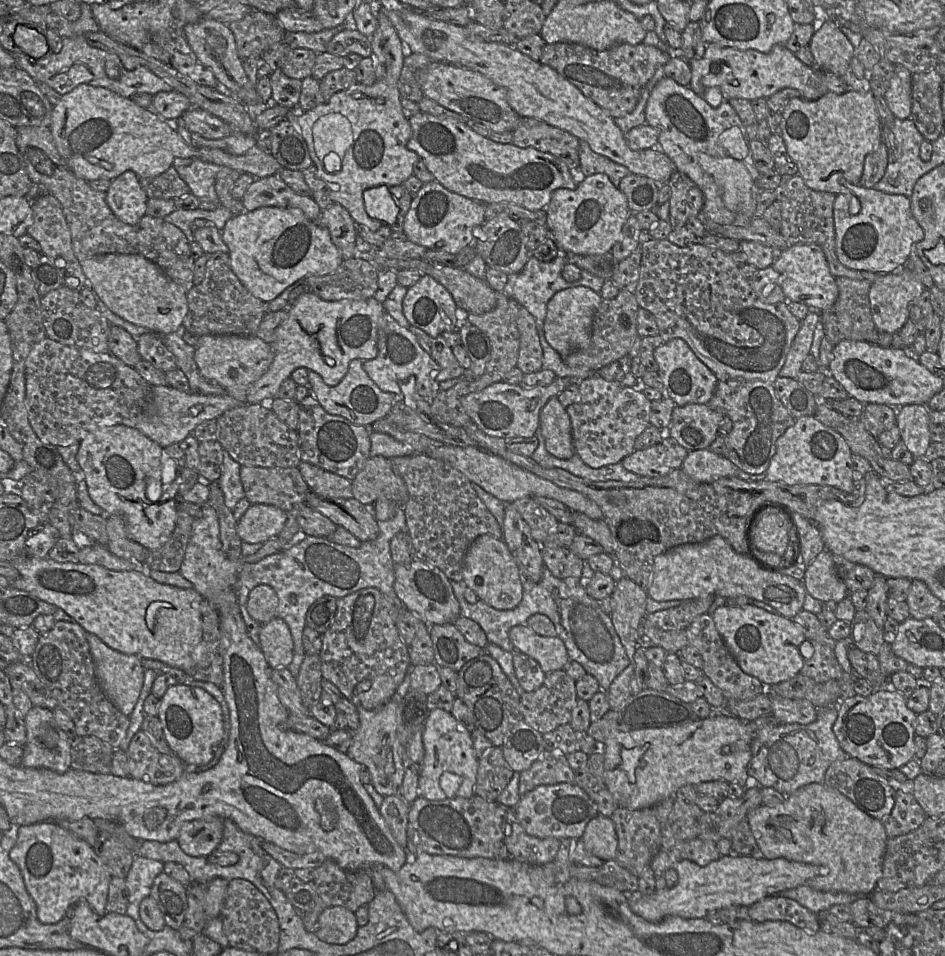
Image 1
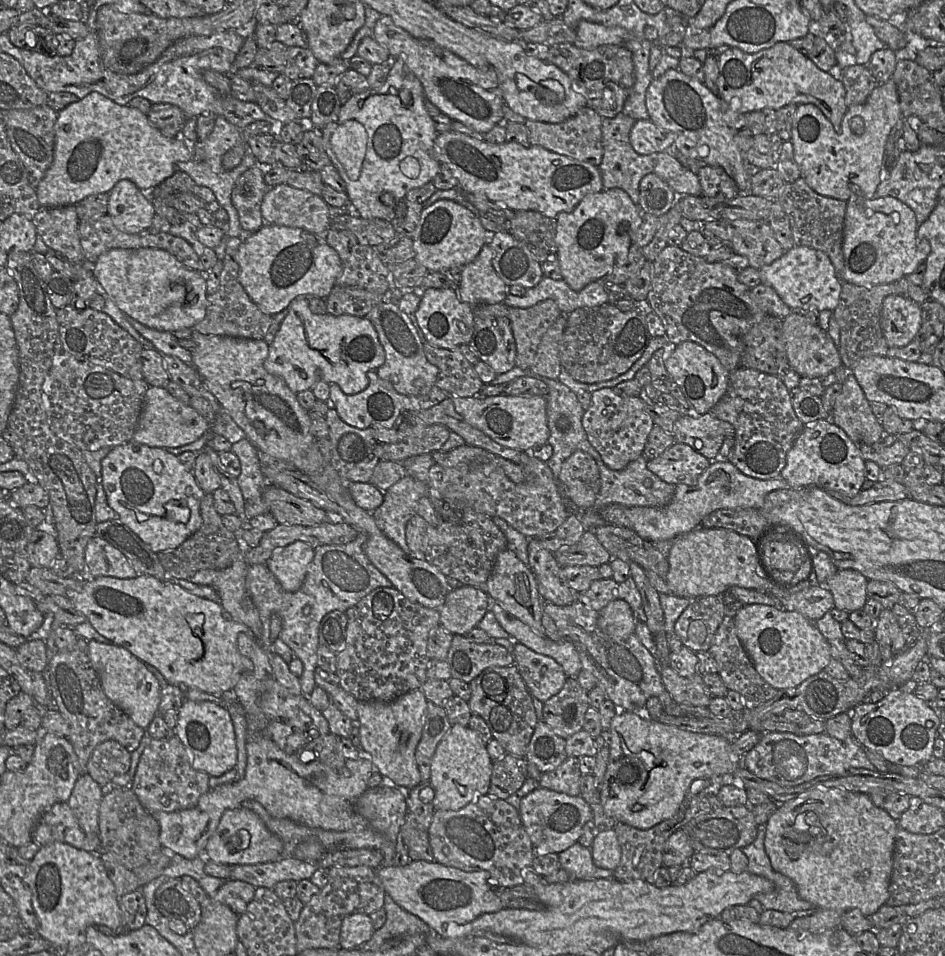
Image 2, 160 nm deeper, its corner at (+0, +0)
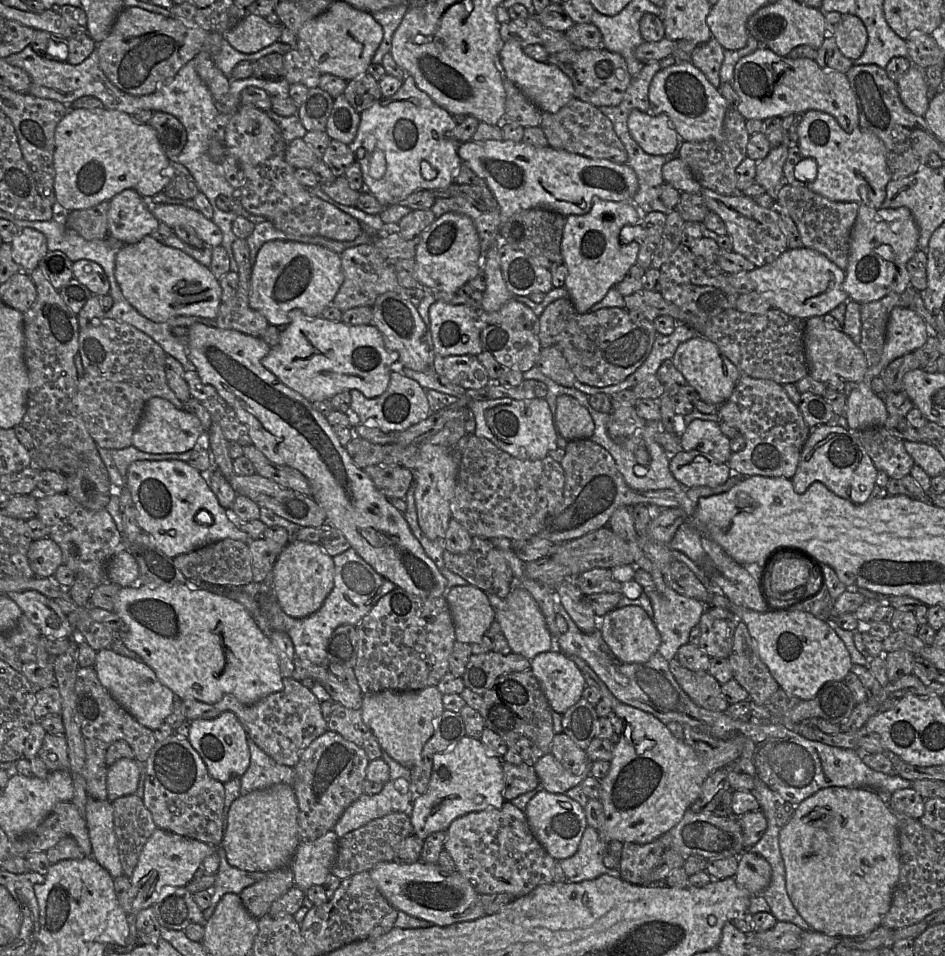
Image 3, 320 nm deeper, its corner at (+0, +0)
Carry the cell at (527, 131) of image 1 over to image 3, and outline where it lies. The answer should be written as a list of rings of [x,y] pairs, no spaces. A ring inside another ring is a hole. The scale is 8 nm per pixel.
[[[573,98],[556,113],[543,112],[539,127],[552,148],[613,163],[626,164],[627,162],[627,152],[616,135],[611,121],[598,107],[590,103]]]

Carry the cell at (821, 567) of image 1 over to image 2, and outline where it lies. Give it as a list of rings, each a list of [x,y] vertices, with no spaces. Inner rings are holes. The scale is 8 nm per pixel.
[[[838,569],[824,586],[832,593],[835,608],[850,613],[863,610],[869,598],[867,583],[868,579],[857,570]]]

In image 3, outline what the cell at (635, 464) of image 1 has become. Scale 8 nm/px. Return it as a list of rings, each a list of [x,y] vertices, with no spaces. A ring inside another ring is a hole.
[[[696,450],[675,454],[669,460],[669,470],[684,488],[719,486],[732,476],[727,463]]]

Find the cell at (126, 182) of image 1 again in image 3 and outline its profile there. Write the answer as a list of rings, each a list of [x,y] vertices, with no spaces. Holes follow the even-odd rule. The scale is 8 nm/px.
[[[125,189],[110,200],[108,233],[114,240],[137,243],[151,235],[159,223],[143,197],[133,189]]]

